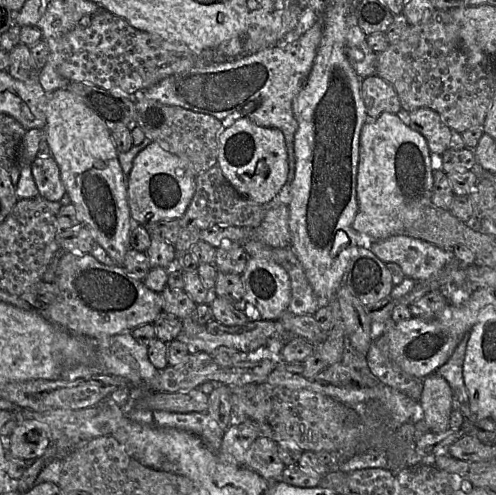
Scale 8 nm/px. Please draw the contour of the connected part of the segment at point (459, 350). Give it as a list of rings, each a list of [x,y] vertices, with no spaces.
[[[467,332],[447,362],[434,372],[448,382],[456,405],[465,405],[468,402],[468,394],[463,379],[463,364],[469,337],[470,334]]]

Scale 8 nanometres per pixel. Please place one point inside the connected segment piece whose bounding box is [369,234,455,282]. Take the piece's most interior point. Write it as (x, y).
(419, 260)

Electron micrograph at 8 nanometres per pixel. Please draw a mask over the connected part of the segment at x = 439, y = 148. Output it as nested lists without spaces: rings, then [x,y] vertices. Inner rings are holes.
[[[418,108],[409,113],[409,126],[427,141],[431,153],[443,154],[449,148],[452,129],[430,108]]]

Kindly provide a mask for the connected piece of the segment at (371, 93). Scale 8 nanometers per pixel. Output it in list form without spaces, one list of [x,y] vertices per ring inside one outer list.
[[[377,75],[368,76],[361,80],[361,94],[368,119],[376,119],[382,113],[397,114],[401,109],[395,89]]]

